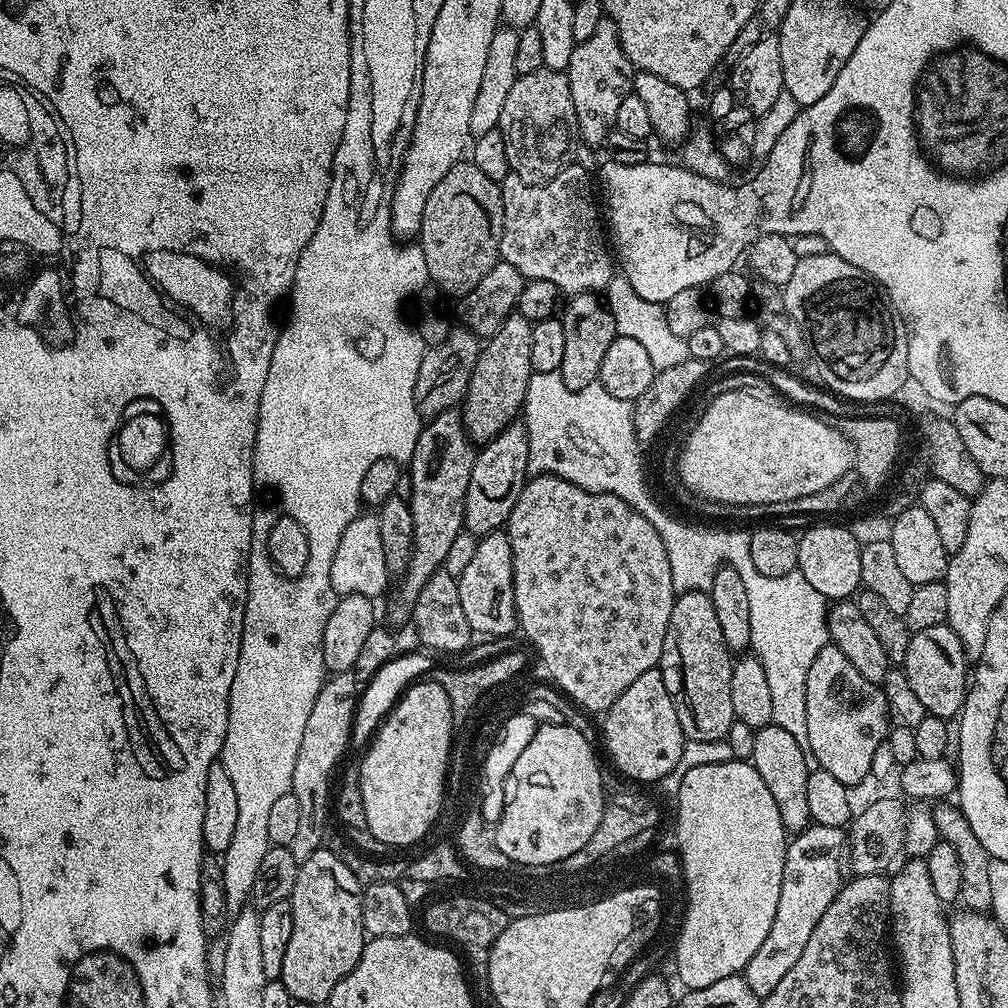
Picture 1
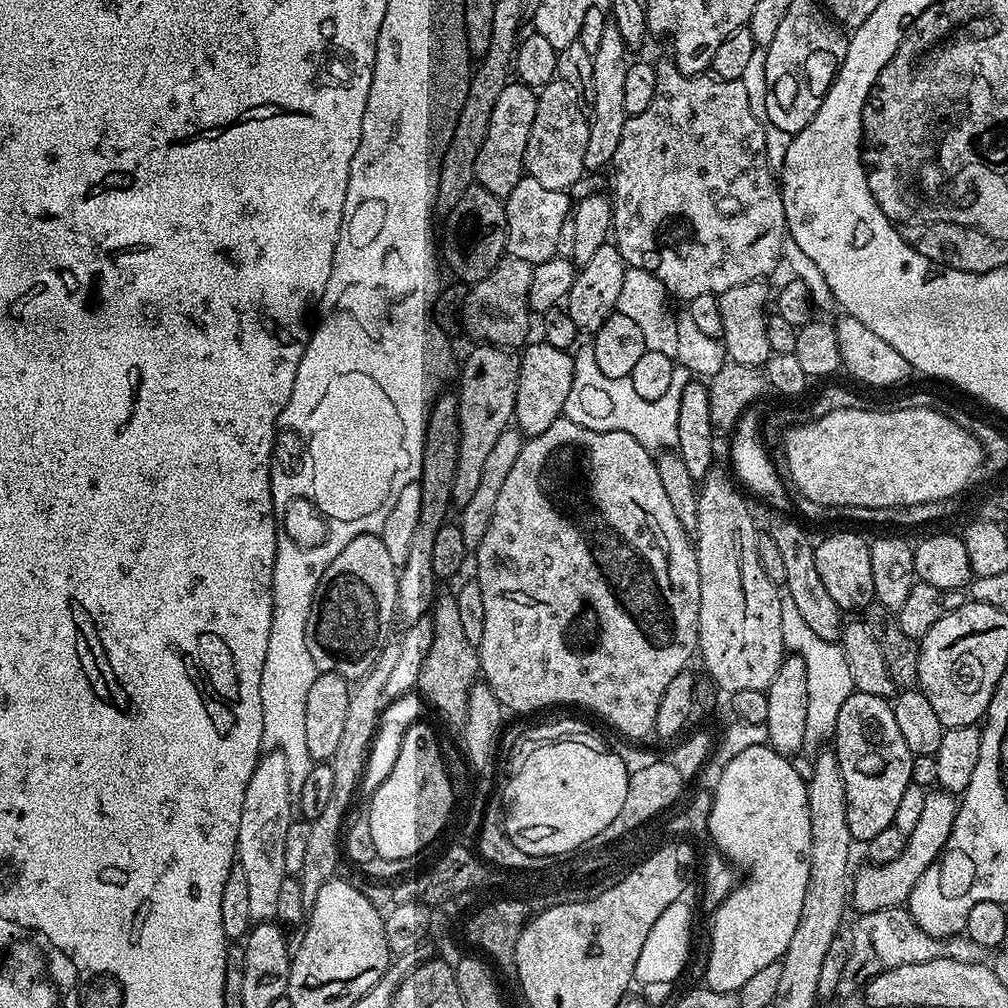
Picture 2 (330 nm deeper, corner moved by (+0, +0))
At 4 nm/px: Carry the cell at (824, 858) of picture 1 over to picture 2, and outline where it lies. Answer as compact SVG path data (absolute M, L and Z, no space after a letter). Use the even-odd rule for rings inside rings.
M943 790L926 791L926 806L922 806L922 818L918 818L918 826L907 837L903 850L885 864L865 863L860 873L855 873L854 887L850 892L850 904L857 913L873 912L883 908L899 908L905 903L914 890L918 878L926 874L926 870L933 867L940 859L946 842L950 838L950 830L954 826L958 800L951 792Z

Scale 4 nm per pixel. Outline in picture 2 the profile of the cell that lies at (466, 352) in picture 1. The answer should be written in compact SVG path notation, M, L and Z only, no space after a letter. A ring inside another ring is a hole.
M505 254L498 262L498 266L494 266L494 270L490 270L490 274L486 274L486 278L482 278L465 291L464 306L460 310L460 319L462 328L465 328L473 336L473 341L494 344L498 348L509 350L523 349L529 343L528 316L530 317L530 309L528 306L528 291L530 290L532 269L533 265L522 262L522 258L514 258Z

